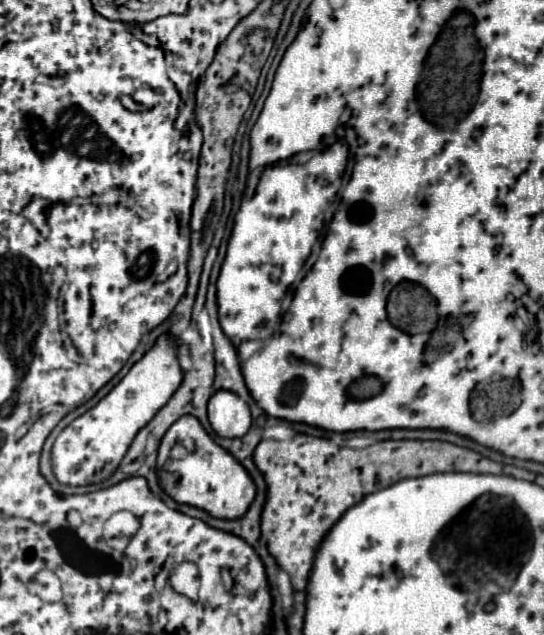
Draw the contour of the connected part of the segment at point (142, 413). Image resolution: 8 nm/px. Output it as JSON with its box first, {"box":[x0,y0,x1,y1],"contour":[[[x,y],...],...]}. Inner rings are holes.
{"box":[51,334,183,486],"contour":[[[165,334],[95,408],[73,420],[57,436],[51,450],[55,478],[67,486],[99,484],[107,480],[117,470],[135,434],[165,406],[179,388],[181,378],[183,370],[177,360],[177,344]]]}

